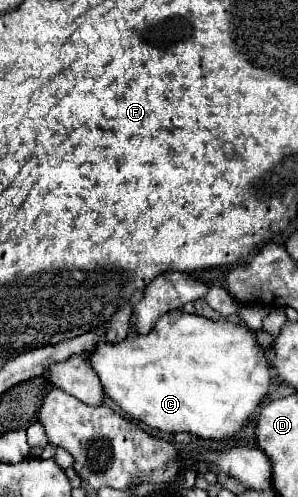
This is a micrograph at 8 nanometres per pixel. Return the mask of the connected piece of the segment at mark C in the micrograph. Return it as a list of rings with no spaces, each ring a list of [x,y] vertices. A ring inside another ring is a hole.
[[[181,309],[163,315],[157,327],[145,337],[131,335],[121,343],[107,343],[103,339],[97,343],[97,351],[93,351],[89,361],[105,393],[137,421],[163,433],[191,433],[211,441],[231,439],[241,433],[253,413],[263,405],[273,385],[269,359],[257,343],[253,329],[231,321],[211,321],[201,315],[189,315]]]

